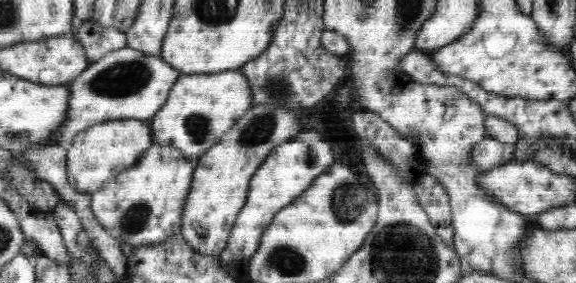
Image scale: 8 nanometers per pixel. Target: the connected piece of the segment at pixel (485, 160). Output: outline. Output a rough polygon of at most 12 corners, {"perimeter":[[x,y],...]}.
{"perimeter":[[486,136],[473,147],[471,165],[488,171],[511,161],[514,143]]}

